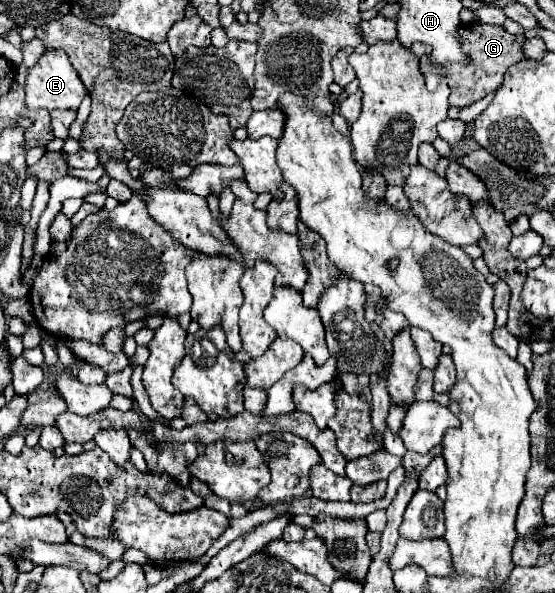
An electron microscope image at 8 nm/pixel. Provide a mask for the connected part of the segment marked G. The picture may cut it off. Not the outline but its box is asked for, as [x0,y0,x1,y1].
[449,24,523,106]

